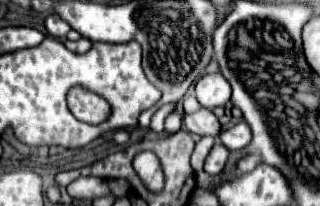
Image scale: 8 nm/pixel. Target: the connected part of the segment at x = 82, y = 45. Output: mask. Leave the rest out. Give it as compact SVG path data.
M80 38L80 40L76 40L76 42L66 40L66 42L64 42L64 46L66 46L68 50L72 50L72 52L76 52L76 54L84 54L84 52L88 52L88 50L90 50L92 42L90 42L90 40L86 40L86 38Z

